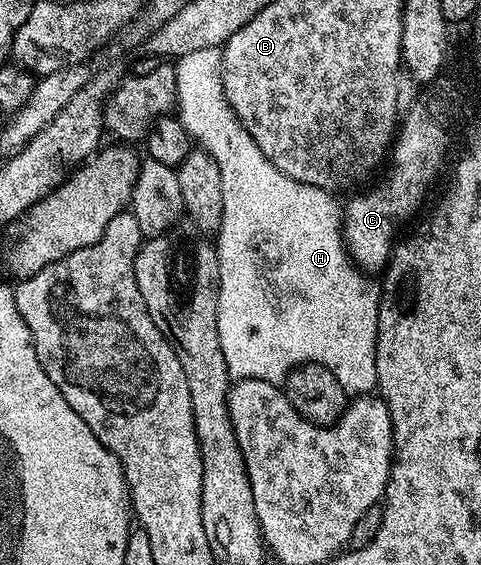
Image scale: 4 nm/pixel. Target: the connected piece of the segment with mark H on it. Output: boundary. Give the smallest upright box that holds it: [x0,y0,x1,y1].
[175,48,381,394]

